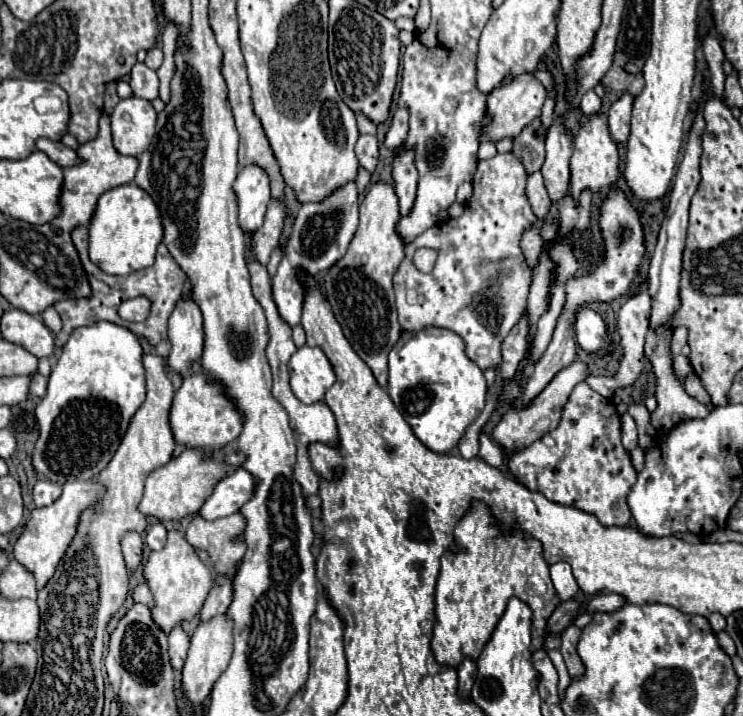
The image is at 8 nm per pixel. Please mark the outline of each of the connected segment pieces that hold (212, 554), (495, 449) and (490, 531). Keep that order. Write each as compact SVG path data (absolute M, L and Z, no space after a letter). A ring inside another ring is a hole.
M239 513L221 517L215 521L203 521L203 517L193 517L187 527L187 541L195 549L203 549L209 555L209 567L217 577L231 579L239 561L243 559L245 545L235 543L233 537L241 533L245 521Z
M481 433L479 435L479 457L487 463L487 465L491 465L491 467L499 467L501 471L509 471L507 467L505 467L505 463L503 463L503 453L501 453L501 449L499 449L499 445L495 445L493 441L491 441L491 437L487 437L485 433Z
M479 501L473 503L473 507L469 509L469 513L457 523L455 527L455 543L461 547L461 553L445 553L441 557L441 573L437 579L437 587L435 587L435 627L433 627L433 639L431 639L431 651L437 659L437 663L459 669L459 665L465 659L477 659L481 655L483 645L489 641L497 621L501 619L507 601L511 597L521 599L523 603L529 605L529 609L533 611L533 625L531 625L531 647L533 651L539 647L539 639L543 635L547 617L553 613L553 609L559 603L559 595L553 587L551 577L549 575L549 565L545 563L543 555L541 555L541 545L539 541L523 535L521 531L513 531L509 535L503 535L497 527L495 527L495 519L491 517L491 513L487 511L487 507ZM545 595L549 597L549 607L545 605Z

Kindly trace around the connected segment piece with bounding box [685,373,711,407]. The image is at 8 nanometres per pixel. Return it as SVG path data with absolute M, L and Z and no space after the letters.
M691 373L691 375L685 379L685 391L687 391L693 399L697 399L699 403L711 407L711 397L709 397L709 393L705 391L701 379L699 379L695 373Z

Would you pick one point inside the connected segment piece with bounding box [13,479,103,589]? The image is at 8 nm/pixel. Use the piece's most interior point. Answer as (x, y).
(45, 538)

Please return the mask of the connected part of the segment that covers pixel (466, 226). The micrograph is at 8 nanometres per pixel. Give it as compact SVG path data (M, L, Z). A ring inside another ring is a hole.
M497 153L491 159L479 161L473 177L473 197L465 205L463 215L445 219L407 245L405 259L393 277L401 329L421 331L425 327L439 327L457 333L465 341L467 357L483 371L495 369L501 363L499 345L527 305L531 269L523 261L519 237L537 217L525 197L525 181L527 173L511 153ZM419 247L437 251L431 273L417 271L411 261Z

